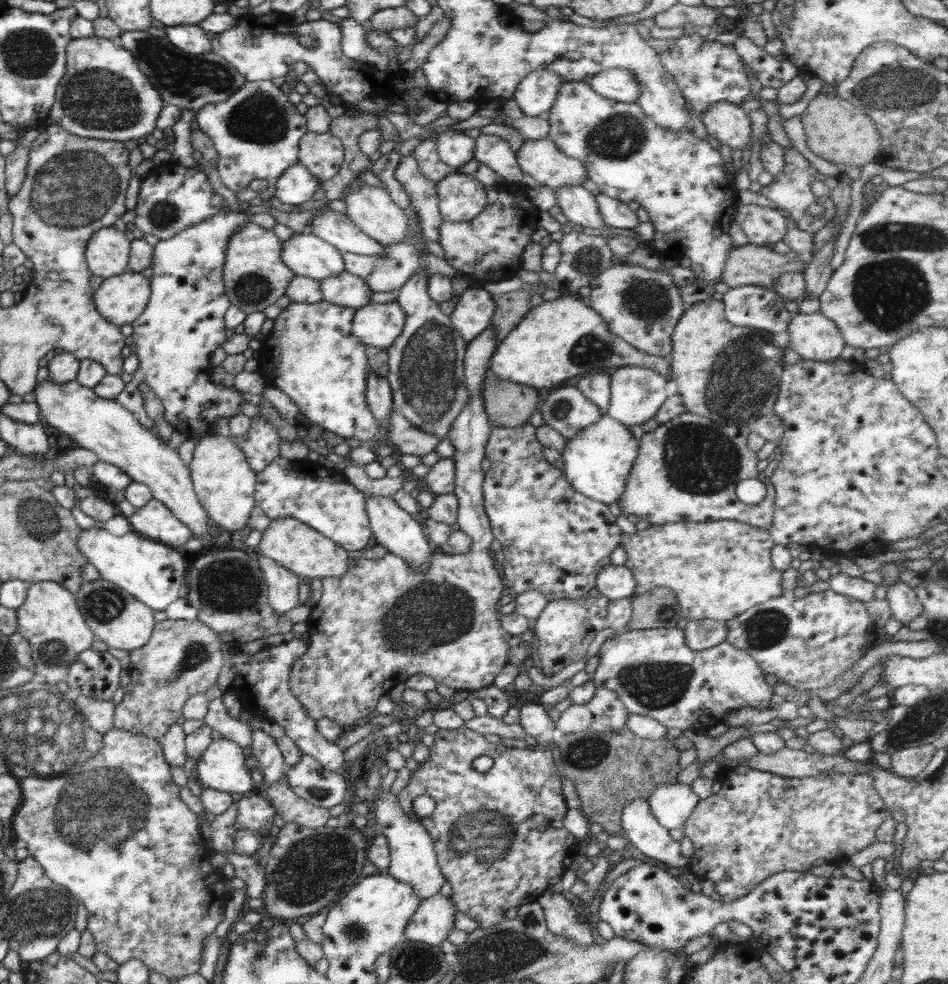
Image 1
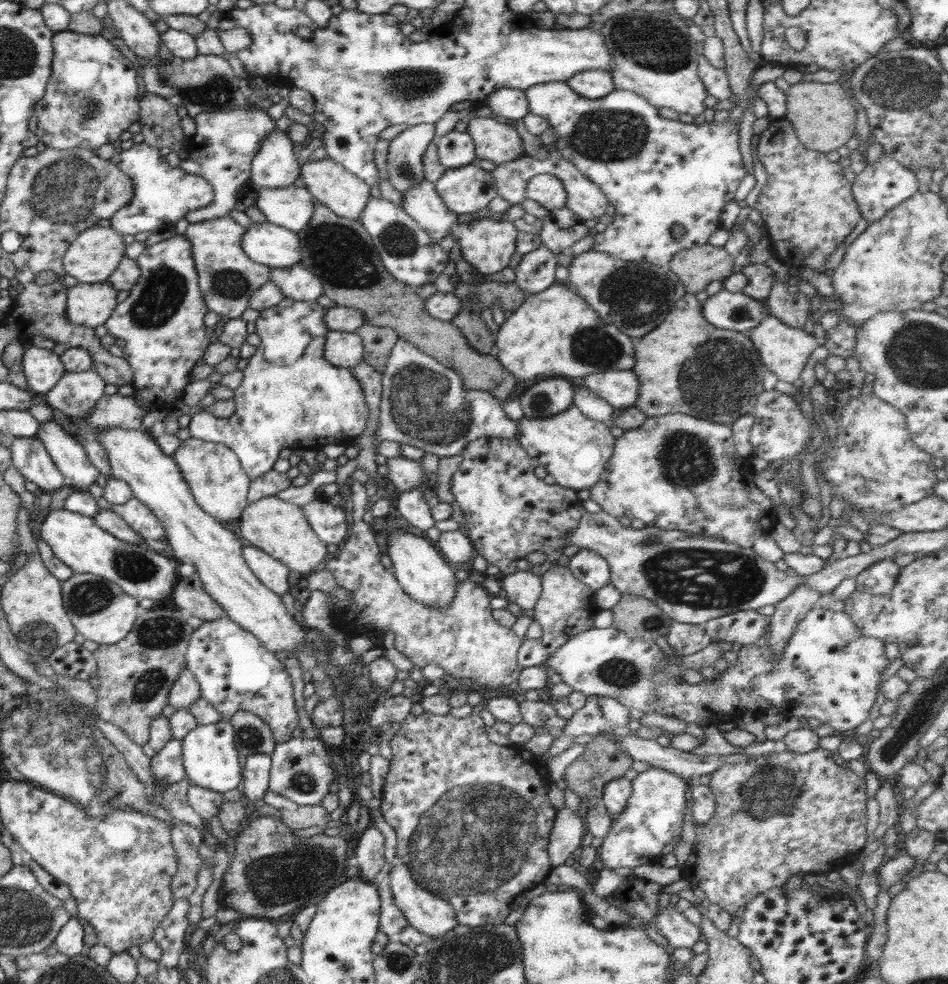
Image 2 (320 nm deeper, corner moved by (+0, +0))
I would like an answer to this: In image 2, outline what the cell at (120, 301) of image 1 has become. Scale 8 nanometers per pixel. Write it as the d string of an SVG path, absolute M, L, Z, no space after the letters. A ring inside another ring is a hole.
M109 282L78 283L67 288L65 314L72 324L95 328L104 325L118 302L118 292Z

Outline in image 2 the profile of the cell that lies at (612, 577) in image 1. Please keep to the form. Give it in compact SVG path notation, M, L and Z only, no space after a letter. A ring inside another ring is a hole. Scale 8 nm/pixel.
M580 549L573 556L567 566L580 582L587 584L594 591L610 583L610 569L608 563L597 552L590 549Z

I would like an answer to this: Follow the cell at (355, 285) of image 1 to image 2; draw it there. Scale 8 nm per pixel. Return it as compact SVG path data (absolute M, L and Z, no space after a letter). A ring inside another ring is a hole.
M300 264L280 268L269 267L269 280L282 291L285 298L302 301L316 301L323 295L323 284L320 277Z

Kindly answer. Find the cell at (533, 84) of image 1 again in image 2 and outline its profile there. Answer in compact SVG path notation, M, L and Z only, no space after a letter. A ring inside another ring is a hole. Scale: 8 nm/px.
M501 88L488 95L487 105L492 113L498 115L498 119L524 119L530 114L525 91L516 88Z

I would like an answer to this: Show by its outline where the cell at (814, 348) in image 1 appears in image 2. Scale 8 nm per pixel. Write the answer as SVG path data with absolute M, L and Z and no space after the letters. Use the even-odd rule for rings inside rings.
M772 315L761 320L760 324L751 328L746 332L746 335L757 348L761 363L766 371L773 372L778 380L795 384L800 383L800 373L804 370L808 356L821 344L820 340L815 338L813 334L804 331L803 328L792 328Z

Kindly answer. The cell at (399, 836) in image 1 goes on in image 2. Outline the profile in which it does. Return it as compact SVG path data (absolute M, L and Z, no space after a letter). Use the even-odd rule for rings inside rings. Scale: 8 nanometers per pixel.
M402 862L400 865L392 867L387 883L391 888L395 905L404 913L407 924L416 928L416 931L430 937L438 937L452 931L459 924L452 905L416 884L407 863Z

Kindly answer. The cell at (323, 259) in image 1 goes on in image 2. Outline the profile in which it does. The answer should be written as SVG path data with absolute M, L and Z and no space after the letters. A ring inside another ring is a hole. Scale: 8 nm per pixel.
M264 221L249 224L242 235L242 248L250 260L269 267L288 267L302 262L296 232Z

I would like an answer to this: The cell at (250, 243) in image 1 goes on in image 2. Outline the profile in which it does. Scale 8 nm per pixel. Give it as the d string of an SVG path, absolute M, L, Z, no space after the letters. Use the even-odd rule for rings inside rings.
M229 215L189 223L184 236L192 245L192 257L198 273L198 286L203 301L209 311L230 319L241 318L248 308L250 297L260 286L269 281L270 269L261 263L250 260L242 248L242 235L246 226L242 226Z

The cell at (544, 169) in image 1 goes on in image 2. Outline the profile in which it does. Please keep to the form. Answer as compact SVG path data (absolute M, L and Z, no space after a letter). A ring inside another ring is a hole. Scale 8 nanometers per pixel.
M469 118L467 123L477 159L491 160L498 165L526 156L517 130L501 119Z

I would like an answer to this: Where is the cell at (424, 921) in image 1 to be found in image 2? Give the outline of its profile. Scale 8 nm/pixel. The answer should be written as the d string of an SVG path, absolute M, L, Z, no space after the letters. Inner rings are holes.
M387 881L379 884L377 891L380 895L379 930L389 938L395 939L409 924L404 913L395 905Z

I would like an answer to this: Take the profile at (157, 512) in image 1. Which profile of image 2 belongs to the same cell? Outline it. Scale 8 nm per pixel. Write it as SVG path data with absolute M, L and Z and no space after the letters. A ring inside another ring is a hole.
M132 498L126 504L111 504L103 499L99 503L101 508L113 510L116 515L122 517L126 525L132 528L142 540L162 541L165 539L166 531L162 523L140 500Z

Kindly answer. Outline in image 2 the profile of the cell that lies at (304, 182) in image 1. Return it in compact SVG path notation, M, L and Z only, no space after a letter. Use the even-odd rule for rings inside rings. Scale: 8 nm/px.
M270 131L252 159L250 185L255 190L293 185L302 166L296 151L286 132Z

